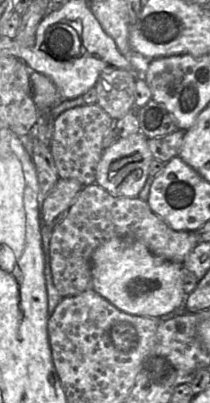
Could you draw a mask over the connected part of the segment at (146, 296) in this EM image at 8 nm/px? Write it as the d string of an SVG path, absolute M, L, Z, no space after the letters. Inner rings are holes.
M115 237L103 242L98 248L94 250L91 256L92 290L100 294L103 298L108 300L110 303L112 303L115 307L117 307L119 310L123 312L143 317L161 318L175 310L183 308L184 306L184 302L187 295L183 289L181 269L182 269L181 264L177 264L175 262L169 261L167 259L161 258L153 254L144 244L135 239Z

